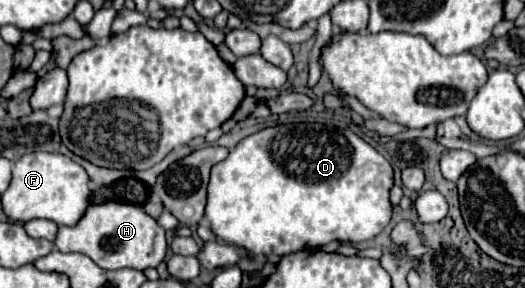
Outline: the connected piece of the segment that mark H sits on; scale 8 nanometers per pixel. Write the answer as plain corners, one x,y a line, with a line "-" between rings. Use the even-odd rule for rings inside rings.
122,202
90,204
76,226
60,226
54,246
60,252
82,252
104,270
156,268
166,256
166,236
140,206

